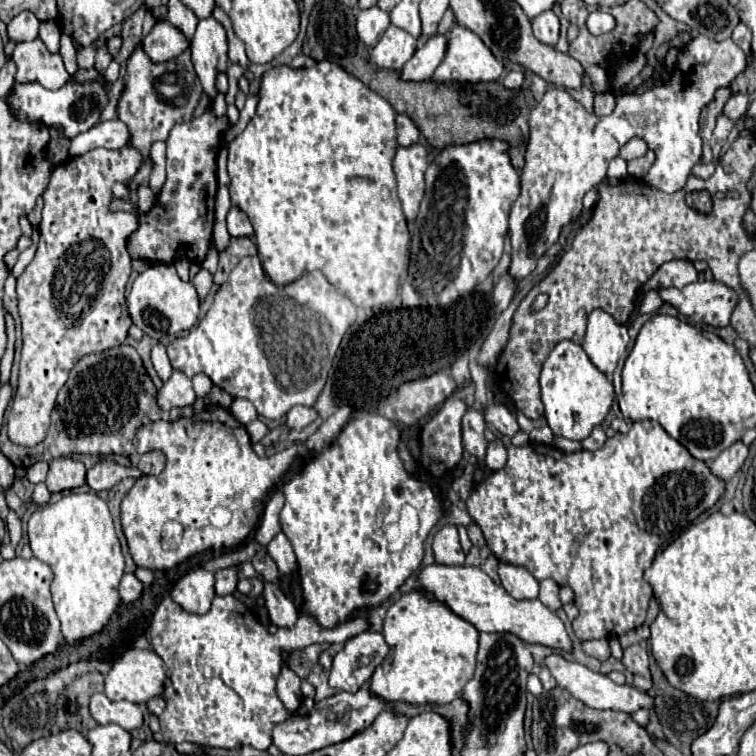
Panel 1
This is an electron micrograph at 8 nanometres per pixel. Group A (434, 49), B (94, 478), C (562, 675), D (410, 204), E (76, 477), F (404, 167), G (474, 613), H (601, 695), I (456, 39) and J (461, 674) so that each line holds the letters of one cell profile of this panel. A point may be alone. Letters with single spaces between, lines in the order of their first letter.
A
B
C H
D F
E
G
I
J

